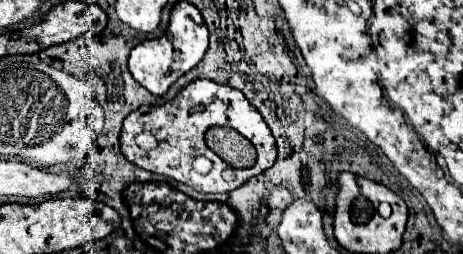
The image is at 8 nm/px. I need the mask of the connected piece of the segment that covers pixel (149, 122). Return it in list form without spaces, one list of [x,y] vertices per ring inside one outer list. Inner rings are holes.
[[[196,79],[196,81],[188,83],[172,101],[168,101],[164,105],[142,105],[136,111],[132,111],[124,119],[124,125],[122,125],[120,151],[130,163],[138,165],[140,169],[172,177],[172,179],[176,179],[196,191],[202,191],[202,193],[234,191],[236,187],[244,185],[250,177],[266,171],[276,161],[276,143],[274,143],[274,137],[272,137],[268,125],[264,123],[262,115],[250,105],[250,101],[238,89],[232,89],[230,85],[218,85],[218,83],[206,81],[206,79]],[[212,125],[228,125],[228,127],[236,129],[240,135],[244,135],[248,141],[252,141],[252,145],[258,151],[256,163],[248,169],[230,169],[230,165],[220,161],[218,155],[212,155],[212,151],[204,143],[204,133]],[[142,131],[150,131],[158,139],[156,149],[142,151],[134,143],[134,137]],[[198,155],[204,155],[212,161],[210,173],[200,175],[192,169],[192,161]],[[226,171],[234,173],[232,181],[228,181],[224,177]]]

